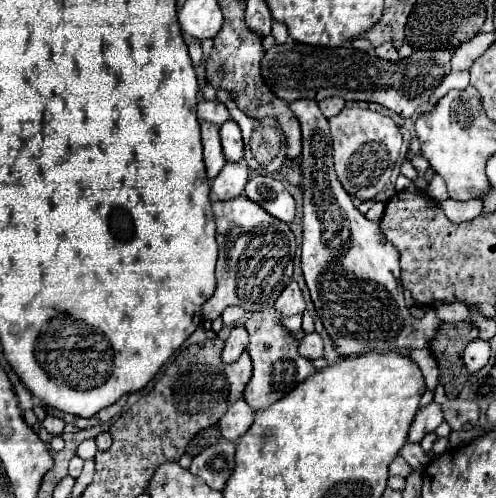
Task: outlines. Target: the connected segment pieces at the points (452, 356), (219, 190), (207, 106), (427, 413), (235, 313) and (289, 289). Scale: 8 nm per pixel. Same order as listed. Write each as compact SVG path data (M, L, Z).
M444 322L438 328L436 338L432 340L430 350L438 360L440 382L448 398L458 396L466 380L470 378L470 372L462 362L462 352L468 346L468 342L472 342L474 338L478 338L476 326L470 326L466 322L458 322L458 324Z
M226 162L220 174L212 182L212 192L220 200L230 200L242 194L246 182L248 182L246 162Z
M200 100L198 102L198 118L208 120L208 122L212 122L216 126L222 126L230 118L230 112L218 100Z
M430 402L424 410L420 410L410 426L410 434L408 434L408 440L410 442L422 442L422 438L428 434L428 432L434 432L438 428L438 424L442 422L442 410L436 402Z
M226 308L224 314L222 314L222 320L224 320L224 326L232 326L232 324L238 324L242 318L246 316L246 310L244 308Z
M292 280L292 282L282 290L282 294L278 296L278 300L274 302L274 308L276 308L280 314L284 314L284 316L302 314L302 312L306 310L302 292L300 292L296 280Z

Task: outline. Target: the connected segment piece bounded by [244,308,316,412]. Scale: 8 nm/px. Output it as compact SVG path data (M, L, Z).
M266 308L262 312L248 314L244 322L244 328L250 334L248 354L254 364L254 374L244 390L244 400L254 412L270 406L272 402L278 402L288 392L292 392L302 380L306 380L316 372L312 362L298 354L298 340L294 340L290 332L278 324L278 316L280 314L274 308Z

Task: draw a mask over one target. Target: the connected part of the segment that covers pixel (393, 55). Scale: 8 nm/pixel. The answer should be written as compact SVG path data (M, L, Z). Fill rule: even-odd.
M392 42L380 44L378 48L374 48L374 52L376 52L380 58L384 58L384 60L398 60L398 52L396 52L396 48L394 48Z

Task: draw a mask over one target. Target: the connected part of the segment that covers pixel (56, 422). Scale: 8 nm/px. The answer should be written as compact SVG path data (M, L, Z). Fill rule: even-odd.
M48 412L48 416L44 418L42 426L44 426L44 428L50 432L50 434L54 434L54 436L60 436L60 434L62 434L62 430L64 430L64 422L62 422L60 418L52 416L50 412Z

